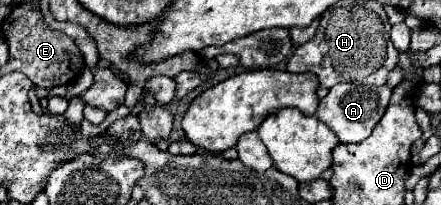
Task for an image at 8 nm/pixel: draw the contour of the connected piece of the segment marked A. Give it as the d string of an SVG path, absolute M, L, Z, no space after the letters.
M339 83L333 89L329 89L329 93L319 101L319 109L315 115L323 123L327 123L329 129L335 131L341 143L359 143L367 139L367 135L373 131L373 127L383 117L389 105L389 99L391 99L391 91L393 89L389 85L365 87L359 83Z

